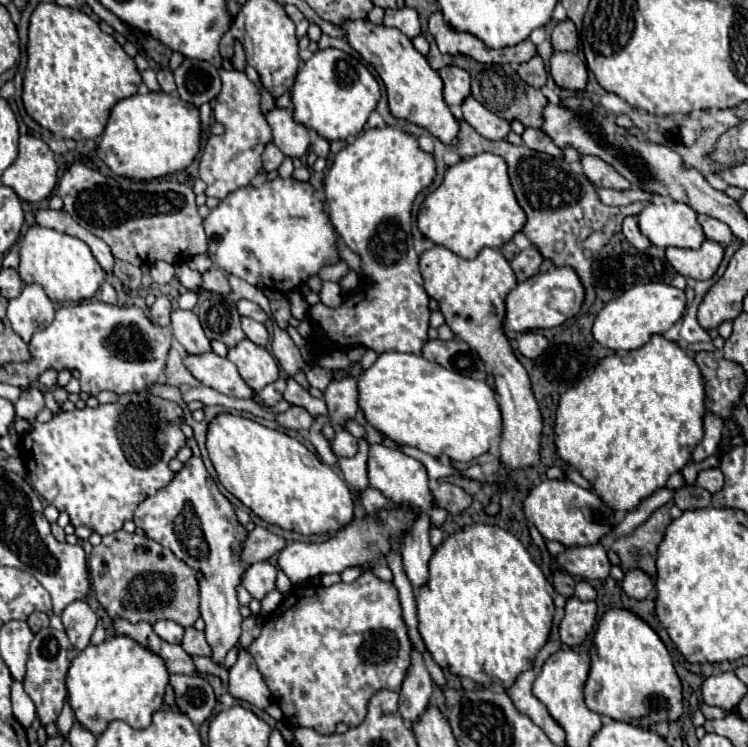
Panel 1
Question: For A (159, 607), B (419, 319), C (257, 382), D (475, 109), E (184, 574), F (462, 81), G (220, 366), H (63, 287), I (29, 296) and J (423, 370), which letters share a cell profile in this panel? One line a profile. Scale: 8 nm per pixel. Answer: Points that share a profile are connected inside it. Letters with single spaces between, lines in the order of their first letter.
A E
B
C
D
F
G
H
I
J

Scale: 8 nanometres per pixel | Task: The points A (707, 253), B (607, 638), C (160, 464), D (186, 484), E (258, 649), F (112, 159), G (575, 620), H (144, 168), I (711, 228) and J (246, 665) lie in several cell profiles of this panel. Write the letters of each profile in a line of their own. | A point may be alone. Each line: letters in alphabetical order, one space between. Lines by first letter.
A
B
C
D
E
F H
G
I
J

